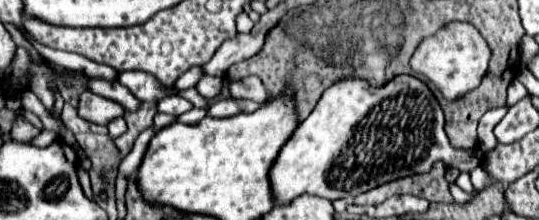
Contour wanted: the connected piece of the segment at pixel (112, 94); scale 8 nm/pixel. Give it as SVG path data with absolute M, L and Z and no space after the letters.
M92 79L88 83L88 89L96 95L102 95L106 99L114 99L116 103L120 103L126 111L138 111L142 101L138 101L120 81L102 81L102 79Z

